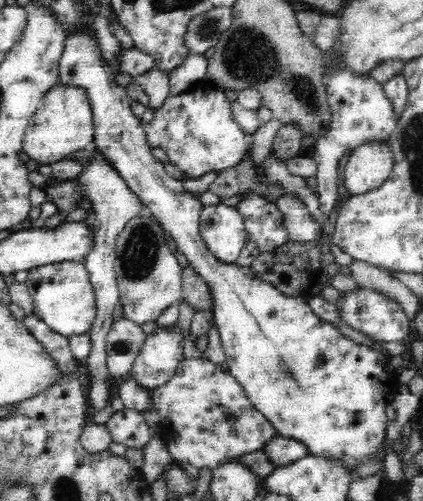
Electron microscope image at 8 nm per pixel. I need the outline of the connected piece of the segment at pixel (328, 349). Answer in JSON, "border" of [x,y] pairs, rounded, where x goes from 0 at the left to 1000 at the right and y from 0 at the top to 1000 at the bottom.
{"border":[[[180,60],[170,68],[161,68],[154,78],[154,88],[151,88],[151,98],[147,100],[147,110],[144,116],[139,118],[139,166],[151,166],[151,168],[182,168],[184,174],[199,174],[203,190],[210,192],[210,204],[215,210],[215,224],[217,224],[217,238],[220,238],[220,253],[222,253],[222,265],[220,265],[220,281],[222,289],[232,293],[232,301],[239,301],[241,311],[251,311],[251,319],[260,321],[260,329],[267,329],[270,339],[279,343],[279,349],[293,357],[293,367],[317,385],[317,389],[326,391],[326,397],[336,401],[336,407],[340,409],[345,423],[355,425],[364,437],[369,437],[371,445],[383,453],[383,459],[397,469],[400,481],[409,485],[409,489],[430,505],[440,511],[440,517],[444,517],[444,525],[454,535],[459,535],[459,541],[468,543],[468,549],[478,551],[478,561],[487,563],[487,569],[494,573],[496,583],[499,583],[499,593],[504,599],[504,609],[506,609],[506,633],[504,637],[508,639],[508,647],[513,649],[515,661],[518,661],[518,671],[522,677],[522,687],[527,693],[527,703],[532,709],[532,721],[530,721],[530,733],[539,739],[544,747],[548,747],[556,754],[558,760],[572,770],[572,776],[579,780],[579,786],[586,790],[586,796],[591,798],[591,804],[655,856],[657,866],[671,874],[681,876],[695,876],[704,878],[704,882],[714,884],[714,890],[726,892],[726,904],[733,908],[745,908],[747,912],[768,912],[771,916],[783,916],[783,920],[801,920],[813,932],[820,932],[820,938],[827,940],[827,946],[832,946],[832,956],[837,940],[837,932],[846,932],[865,912],[896,912],[901,906],[901,896],[903,890],[910,888],[910,874],[913,874],[913,856],[915,856],[915,846],[920,844],[917,832],[913,830],[913,812],[927,804],[927,792],[931,792],[931,784],[936,784],[936,772],[941,772],[941,762],[934,760],[934,754],[929,752],[927,747],[915,743],[915,725],[917,725],[917,711],[910,705],[903,705],[894,699],[884,699],[884,695],[875,695],[872,691],[846,687],[832,679],[827,679],[823,673],[811,671],[804,667],[799,661],[799,655],[790,647],[783,647],[780,643],[771,643],[768,639],[761,639],[752,629],[742,627],[738,623],[738,617],[730,613],[730,605],[721,601],[719,593],[702,593],[702,591],[676,591],[671,585],[657,581],[657,577],[636,561],[629,561],[626,557],[610,557],[605,549],[598,549],[598,537],[593,533],[565,533],[560,525],[525,525],[520,517],[511,517],[499,505],[492,493],[487,493],[487,487],[482,487],[482,479],[478,479],[478,471],[473,471],[473,461],[470,461],[470,445],[473,445],[473,433],[475,433],[475,421],[480,417],[480,409],[470,401],[466,393],[454,389],[452,385],[444,385],[444,381],[437,381],[433,373],[430,361],[421,361],[414,355],[400,353],[388,339],[390,329],[381,325],[378,319],[369,319],[362,309],[359,309],[359,295],[350,289],[348,283],[348,273],[345,267],[340,265],[340,259],[336,257],[336,248],[333,248],[333,236],[324,236],[314,226],[312,218],[307,216],[307,210],[312,210],[312,200],[307,198],[307,192],[298,186],[298,176],[291,172],[281,172],[279,166],[270,160],[274,144],[265,138],[265,132],[241,114],[241,104],[232,100],[232,88],[222,82],[222,68],[213,68],[213,60]]]}

